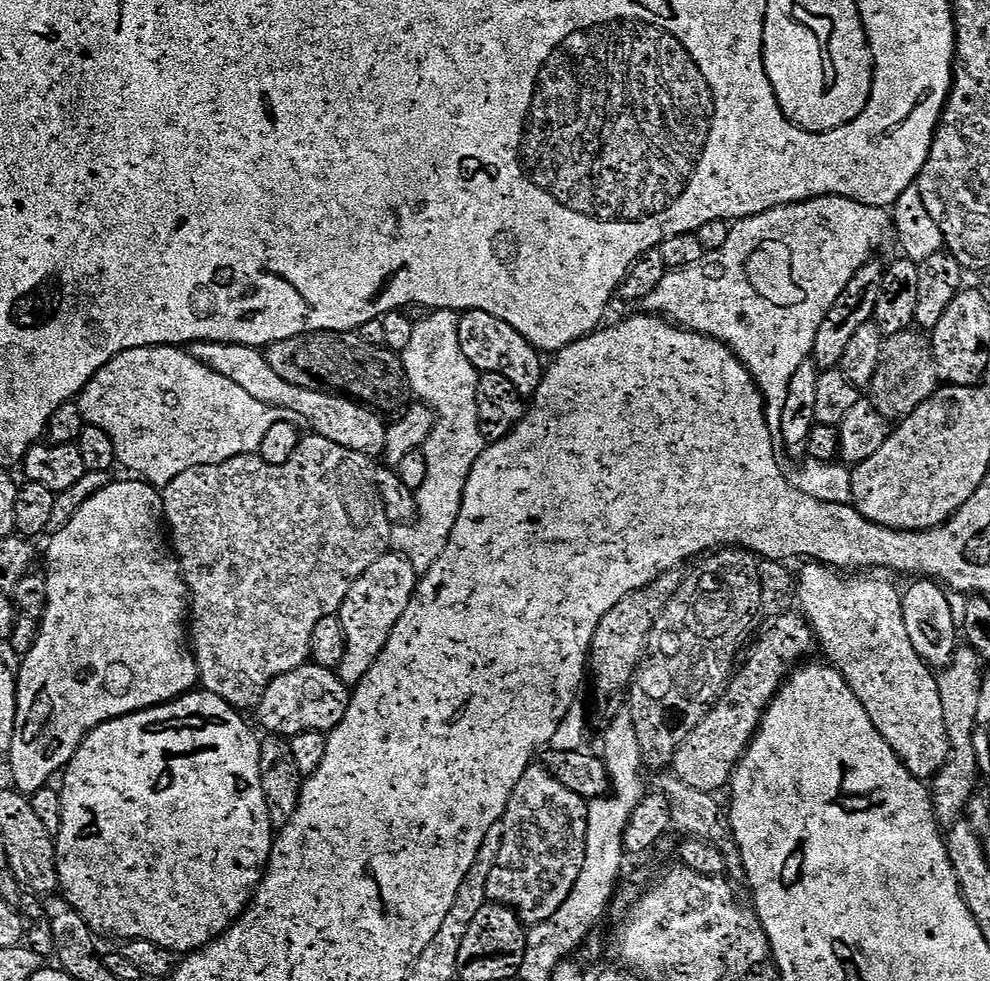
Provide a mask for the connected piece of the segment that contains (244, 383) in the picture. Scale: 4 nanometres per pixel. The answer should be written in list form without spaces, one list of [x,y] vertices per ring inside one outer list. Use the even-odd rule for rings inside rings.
[[[203,340],[191,345],[190,351],[198,362],[202,362],[207,368],[214,370],[214,374],[222,374],[222,378],[230,378],[230,382],[235,382],[237,386],[242,386],[242,390],[246,390],[246,394],[250,394],[250,398],[258,398],[258,402],[262,402],[266,406],[279,408],[281,413],[288,414],[288,412],[293,412],[294,415],[301,416],[312,427],[309,429],[314,430],[315,435],[325,436],[330,438],[332,442],[338,442],[340,446],[346,446],[350,450],[356,450],[373,458],[379,457],[379,452],[381,455],[387,449],[389,425],[384,425],[380,421],[383,419],[373,412],[371,408],[363,408],[361,404],[356,404],[354,401],[347,400],[341,396],[331,396],[318,390],[302,390],[302,386],[294,386],[290,382],[285,382],[282,378],[278,378],[278,374],[274,374],[274,370],[270,370],[265,353],[259,348]]]

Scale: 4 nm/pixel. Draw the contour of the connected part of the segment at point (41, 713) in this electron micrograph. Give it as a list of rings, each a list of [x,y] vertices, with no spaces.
[[[128,478],[109,482],[98,494],[80,504],[70,519],[63,521],[51,533],[52,541],[48,544],[48,584],[46,583],[46,603],[44,615],[38,624],[38,635],[33,649],[22,658],[24,664],[18,668],[17,682],[17,734],[10,751],[12,758],[12,780],[15,791],[33,794],[49,783],[51,776],[68,767],[72,755],[88,733],[107,720],[119,720],[132,712],[145,712],[147,708],[156,708],[159,704],[168,704],[197,687],[200,671],[196,665],[196,653],[190,647],[190,593],[180,562],[176,559],[169,541],[166,528],[158,509],[162,496],[153,485],[140,478]]]

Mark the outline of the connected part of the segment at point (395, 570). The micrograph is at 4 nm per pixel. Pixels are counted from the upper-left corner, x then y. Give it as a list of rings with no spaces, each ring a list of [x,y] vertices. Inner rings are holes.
[[[397,552],[384,555],[366,570],[366,574],[362,574],[362,578],[358,578],[358,582],[354,582],[338,613],[346,634],[346,654],[342,654],[338,669],[340,681],[355,686],[366,678],[366,674],[382,654],[386,642],[392,637],[394,626],[398,626],[402,614],[410,606],[417,583],[418,573],[413,564]]]

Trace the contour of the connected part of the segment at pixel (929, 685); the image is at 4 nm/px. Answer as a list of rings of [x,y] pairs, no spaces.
[[[815,562],[803,566],[798,572],[798,608],[812,625],[819,651],[821,648],[828,655],[825,656],[827,663],[842,673],[882,738],[886,738],[910,774],[935,777],[948,760],[948,731],[942,718],[937,673],[914,650],[914,642],[910,642],[910,633],[906,630],[901,589],[896,589],[888,580],[875,580],[872,574],[845,574],[841,569]]]

